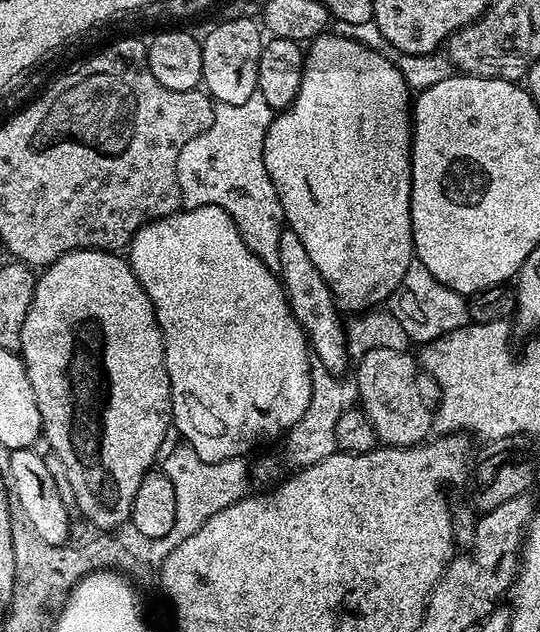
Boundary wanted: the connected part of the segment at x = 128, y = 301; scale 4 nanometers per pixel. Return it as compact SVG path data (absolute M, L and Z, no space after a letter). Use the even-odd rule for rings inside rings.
M75 249L75 250L74 250L74 251L70 251L70 252L69 252L69 253L67 253L67 254L66 254L66 255L62 255L62 256L61 256L61 257L60 257L60 258L59 258L59 259L57 259L57 260L56 260L56 262L54 262L54 264L53 264L53 265L50 265L50 266L47 266L47 268L45 268L45 269L44 269L44 270L43 270L43 272L41 272L41 273L40 273L40 274L39 274L39 276L37 276L37 278L36 278L36 290L35 290L35 291L34 291L34 299L33 299L33 300L32 300L32 302L31 302L31 303L30 303L30 307L29 307L29 308L28 308L28 310L27 310L27 311L26 311L26 323L22 323L22 343L21 343L21 344L20 344L20 347L19 347L19 350L18 350L18 352L19 352L19 354L20 354L20 356L21 356L21 357L23 357L23 358L24 358L24 366L25 366L25 367L26 367L26 375L30 375L30 387L34 387L34 399L38 399L38 411L39 411L39 412L40 412L40 414L41 414L41 415L42 415L42 423L43 423L43 424L44 424L44 427L43 427L43 430L42 430L42 437L43 437L43 440L44 440L44 441L45 441L45 442L46 442L46 441L47 441L47 440L48 440L48 445L49 445L49 447L50 447L50 448L52 448L52 449L53 449L53 451L54 451L54 452L56 452L56 457L57 457L57 459L58 459L58 460L60 460L60 465L61 465L61 467L62 467L62 468L64 468L64 477L65 477L65 478L64 478L64 477L63 477L63 480L64 480L64 481L65 481L65 482L66 482L66 485L67 485L67 481L66 481L66 480L68 480L68 485L69 485L69 487L70 487L70 488L72 488L72 497L73 497L73 498L72 498L72 497L71 497L71 500L72 500L72 501L73 501L73 502L74 502L74 505L75 505L75 501L74 501L74 500L76 500L76 505L77 505L77 507L78 507L78 508L80 508L80 513L81 513L81 515L82 515L82 516L84 516L84 517L85 517L85 519L86 519L86 520L88 520L88 521L89 521L89 523L90 523L90 524L92 524L92 525L97 525L97 527L98 527L98 528L100 528L100 529L104 529L104 530L100 530L100 531L116 531L116 528L118 528L118 527L119 527L119 525L120 525L120 524L122 524L122 523L123 523L123 521L124 521L124 524L125 524L125 522L127 522L127 521L128 521L128 520L129 520L129 518L131 518L131 516L132 516L132 508L133 508L133 507L134 507L134 495L138 495L138 486L140 486L140 484L142 484L142 479L143 479L143 478L144 478L144 476L146 476L146 475L147 475L147 473L149 473L149 471L150 471L150 470L151 470L151 469L152 469L152 468L153 468L153 466L155 466L155 465L156 465L156 464L157 464L157 461L156 461L156 459L155 459L155 456L156 456L156 454L157 454L157 452L158 452L158 447L159 447L159 446L161 446L161 442L162 442L162 437L163 437L163 436L164 436L164 435L165 435L165 434L166 434L166 431L167 431L167 429L168 429L168 427L169 427L169 426L171 426L171 425L172 425L172 424L173 424L173 419L172 419L172 392L171 392L171 391L170 391L170 375L166 375L166 359L165 359L165 358L164 358L164 336L163 336L163 335L162 335L162 331L161 331L161 330L160 330L160 324L159 324L159 323L158 323L158 319L157 319L157 318L156 318L156 312L155 312L155 311L154 311L154 307L153 307L153 306L152 306L152 304L151 304L151 303L150 303L150 299L149 299L149 298L148 298L148 296L147 296L147 295L146 295L146 291L145 291L145 290L144 290L144 288L143 288L143 287L142 287L142 283L138 283L138 279L137 279L137 278L136 278L136 276L135 276L135 275L134 275L134 271L133 271L133 270L132 270L132 264L130 264L130 262L129 262L129 261L128 261L128 258L127 258L127 256L124 256L124 255L121 255L121 254L120 254L120 253L119 253L119 252L116 252L116 251L109 251L109 250L106 250L106 249Z

